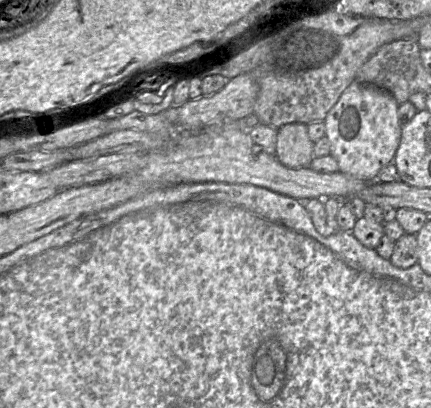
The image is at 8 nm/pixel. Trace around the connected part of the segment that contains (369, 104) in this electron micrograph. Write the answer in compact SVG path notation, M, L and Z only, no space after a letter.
M354 80L329 110L324 120L331 153L339 165L339 172L364 181L377 181L380 170L394 163L401 139L401 124L394 96L386 89L361 84Z

